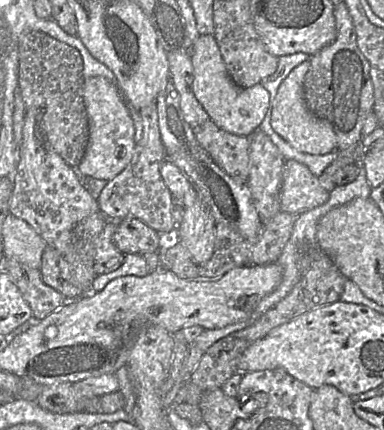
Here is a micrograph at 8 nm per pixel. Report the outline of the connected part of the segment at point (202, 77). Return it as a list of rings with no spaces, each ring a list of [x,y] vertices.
[[[201,34],[190,52],[194,79],[192,90],[209,118],[221,129],[236,135],[249,136],[262,122],[271,103],[269,92],[260,84],[240,87],[234,83],[223,61],[213,35]]]

